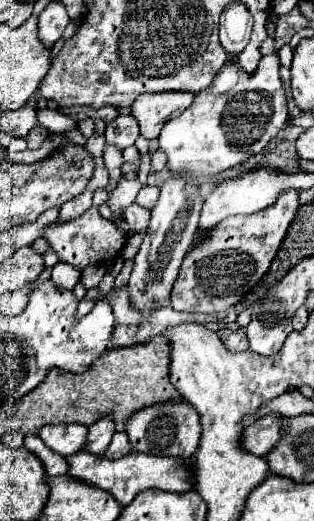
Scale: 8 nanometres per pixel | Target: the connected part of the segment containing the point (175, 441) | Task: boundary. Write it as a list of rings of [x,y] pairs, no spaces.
[[[181,400],[181,402],[159,402],[155,406],[149,406],[149,408],[135,412],[127,420],[125,432],[127,432],[135,452],[147,452],[153,456],[173,456],[173,458],[187,460],[199,446],[201,420],[199,420],[197,410],[193,410],[193,406],[185,400]]]

